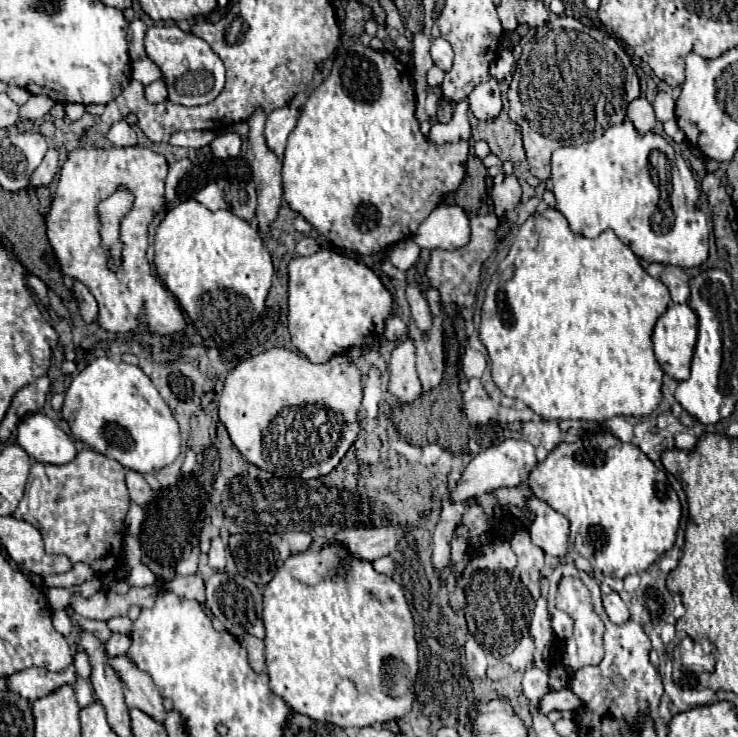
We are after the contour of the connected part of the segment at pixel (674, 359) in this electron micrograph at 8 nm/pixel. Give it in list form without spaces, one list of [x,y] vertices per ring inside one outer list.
[[[687,303],[671,305],[657,321],[653,331],[655,357],[661,369],[683,381],[689,377],[693,345],[697,343],[697,315]]]

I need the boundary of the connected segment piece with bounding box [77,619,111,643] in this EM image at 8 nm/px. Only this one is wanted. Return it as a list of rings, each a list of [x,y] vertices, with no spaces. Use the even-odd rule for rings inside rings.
[[[83,619],[83,621],[77,621],[85,631],[89,631],[89,633],[93,633],[101,643],[105,643],[107,639],[109,639],[109,635],[111,635],[111,631],[109,631],[109,627],[107,627],[107,623],[105,621],[91,621],[91,619]]]

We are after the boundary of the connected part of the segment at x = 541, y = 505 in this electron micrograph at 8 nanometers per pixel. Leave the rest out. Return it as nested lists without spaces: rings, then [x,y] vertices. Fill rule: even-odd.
[[[531,495],[525,501],[527,509],[535,515],[533,523],[529,525],[529,535],[535,545],[539,545],[547,555],[563,557],[567,555],[569,547],[569,523],[567,519],[549,507],[545,501]],[[533,527],[533,531],[531,531]]]

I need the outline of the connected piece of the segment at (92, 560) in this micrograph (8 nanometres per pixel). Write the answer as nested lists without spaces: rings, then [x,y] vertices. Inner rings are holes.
[[[81,449],[71,463],[65,465],[47,465],[47,463],[33,463],[29,471],[29,481],[25,487],[25,495],[13,513],[15,519],[23,519],[35,525],[45,541],[45,551],[55,555],[67,555],[71,563],[85,563],[89,565],[95,575],[105,575],[119,563],[117,559],[123,557],[123,533],[125,533],[125,515],[129,511],[129,491],[125,485],[127,469],[107,459],[105,455],[93,449]]]

